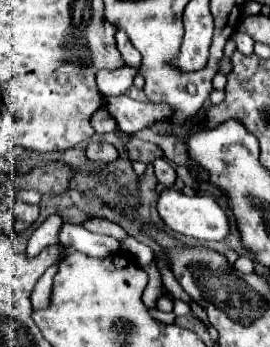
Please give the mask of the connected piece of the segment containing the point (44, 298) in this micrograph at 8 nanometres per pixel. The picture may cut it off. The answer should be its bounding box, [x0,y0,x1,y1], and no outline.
[32,266,58,308]

